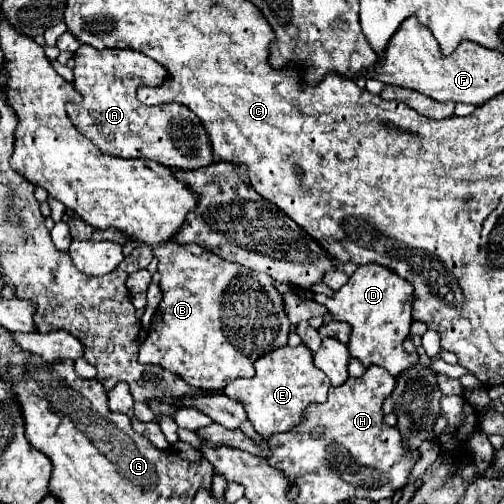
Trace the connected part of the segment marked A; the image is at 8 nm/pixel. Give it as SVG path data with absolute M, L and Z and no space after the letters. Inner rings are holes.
M81 44L73 56L75 60L75 88L81 92L81 104L67 104L69 116L75 126L101 146L101 152L121 158L149 158L171 168L193 170L213 162L213 152L205 128L193 116L191 110L179 104L167 106L143 106L135 90L139 84L161 84L167 76L165 68L155 60L139 54L137 50L95 50L93 46ZM119 56L123 58L119 70Z

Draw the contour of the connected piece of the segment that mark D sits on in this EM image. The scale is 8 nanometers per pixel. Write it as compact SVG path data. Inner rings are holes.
M363 264L355 270L349 282L335 292L333 298L314 293L313 299L327 306L327 310L333 314L333 320L351 324L351 338L347 348L351 356L363 362L363 366L375 364L397 376L417 362L415 354L407 354L401 346L403 340L409 336L409 326L413 322L413 286L405 278L399 278L385 266Z

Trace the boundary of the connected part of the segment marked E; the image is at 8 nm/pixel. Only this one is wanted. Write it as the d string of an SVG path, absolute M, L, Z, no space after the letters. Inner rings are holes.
M303 344L297 348L281 346L279 350L271 350L271 354L255 362L255 370L257 374L253 378L239 378L227 384L223 394L245 406L253 428L265 438L297 426L303 418L303 410L311 402L325 402L331 388L327 376L313 364L313 354Z

